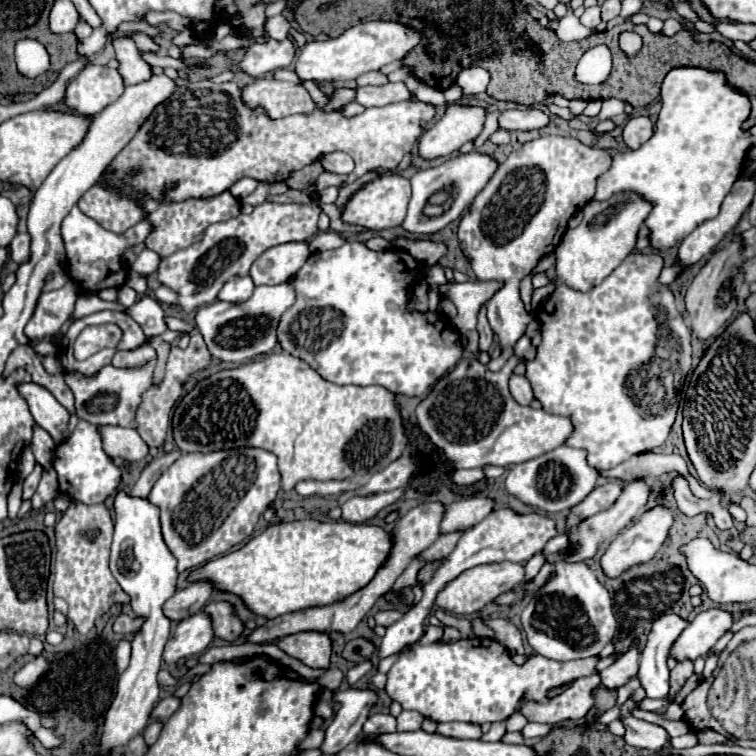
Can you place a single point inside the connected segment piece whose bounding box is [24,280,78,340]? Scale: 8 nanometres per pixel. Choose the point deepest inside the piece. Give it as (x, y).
(53, 309)

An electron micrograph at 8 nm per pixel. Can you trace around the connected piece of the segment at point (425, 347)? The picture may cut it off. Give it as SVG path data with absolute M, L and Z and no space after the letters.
M346 242L328 252L314 252L306 264L292 276L290 284L296 288L296 302L276 328L278 344L284 352L302 358L324 380L334 384L368 386L378 384L394 394L426 396L432 386L450 372L462 356L462 342L442 312L408 312L408 290L416 282L418 262L404 250L372 252L362 242Z

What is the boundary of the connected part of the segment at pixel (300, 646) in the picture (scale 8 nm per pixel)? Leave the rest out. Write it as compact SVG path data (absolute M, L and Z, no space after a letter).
M298 632L278 642L278 648L288 656L300 660L308 668L328 668L330 664L330 638L320 632Z

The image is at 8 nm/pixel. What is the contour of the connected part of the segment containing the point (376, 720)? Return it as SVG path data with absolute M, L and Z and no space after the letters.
M374 714L364 724L366 734L382 734L382 732L394 732L394 730L396 730L396 718L390 714Z

